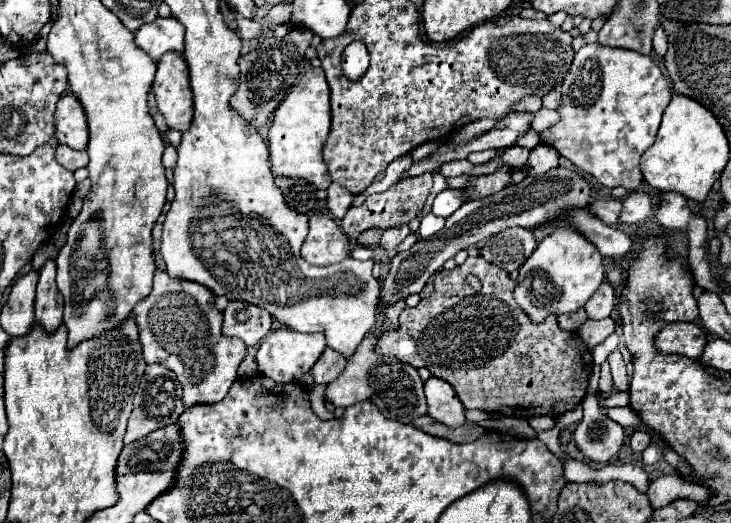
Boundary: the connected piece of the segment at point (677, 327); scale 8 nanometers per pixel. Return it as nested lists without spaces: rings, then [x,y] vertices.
[[[670,322],[656,334],[654,346],[662,354],[680,354],[688,358],[698,358],[706,342],[708,342],[708,336],[698,324]]]

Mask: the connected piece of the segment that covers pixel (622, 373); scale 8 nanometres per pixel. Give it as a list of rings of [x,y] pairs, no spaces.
[[[615,350],[608,356],[610,364],[612,380],[614,380],[614,388],[616,390],[628,390],[630,386],[630,378],[627,373],[626,363],[623,360],[620,351]]]

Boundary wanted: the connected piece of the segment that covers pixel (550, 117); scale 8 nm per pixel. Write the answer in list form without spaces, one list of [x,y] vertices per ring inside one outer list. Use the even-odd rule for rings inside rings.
[[[540,108],[540,112],[536,112],[536,116],[532,120],[532,128],[540,134],[546,128],[554,126],[554,122],[558,122],[558,112],[556,110],[548,110],[548,108]]]

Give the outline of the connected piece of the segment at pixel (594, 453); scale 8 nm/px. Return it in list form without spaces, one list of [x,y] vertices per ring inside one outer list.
[[[594,394],[582,400],[584,418],[574,430],[574,442],[582,456],[592,464],[606,464],[624,444],[624,428],[610,420]]]

